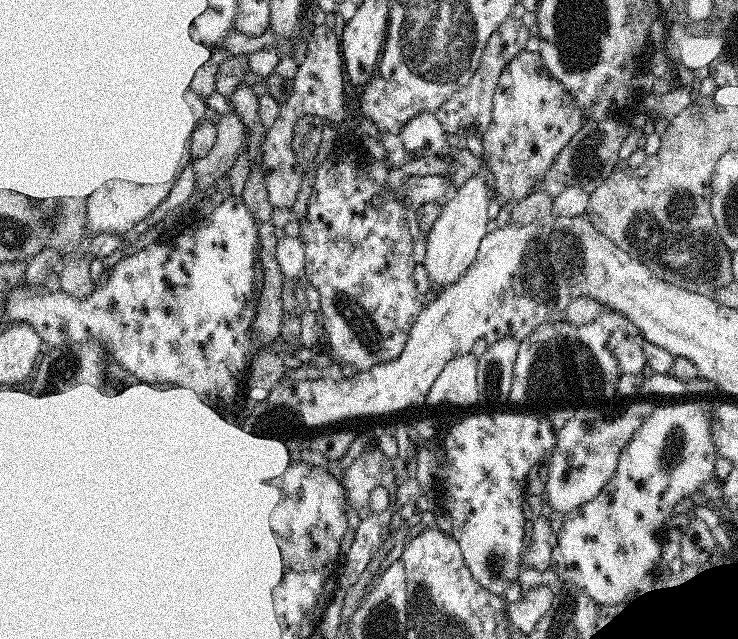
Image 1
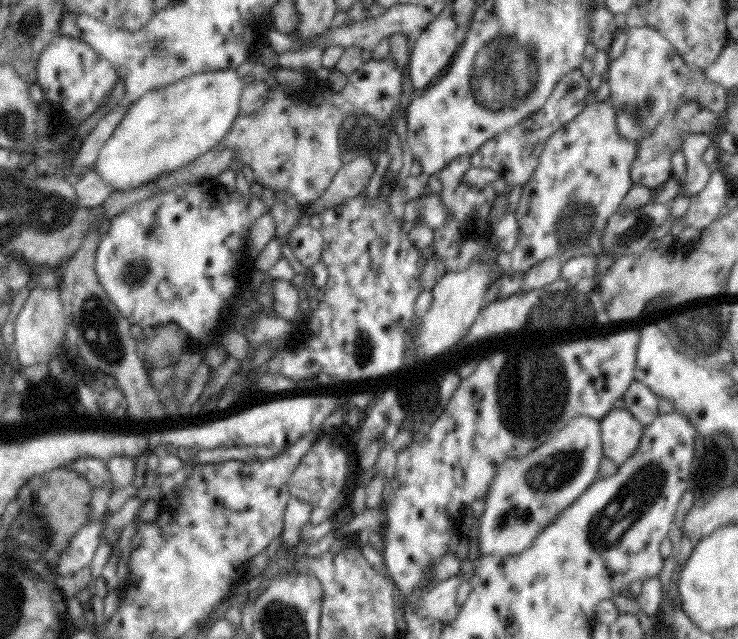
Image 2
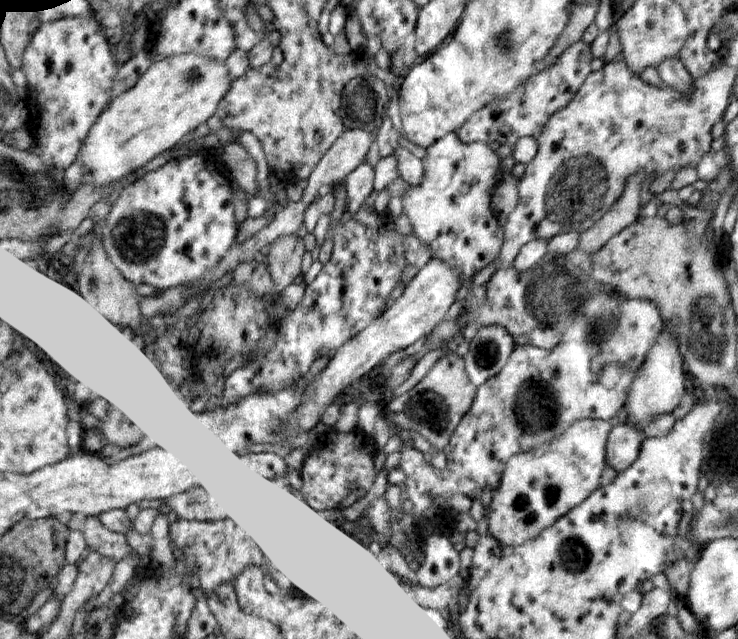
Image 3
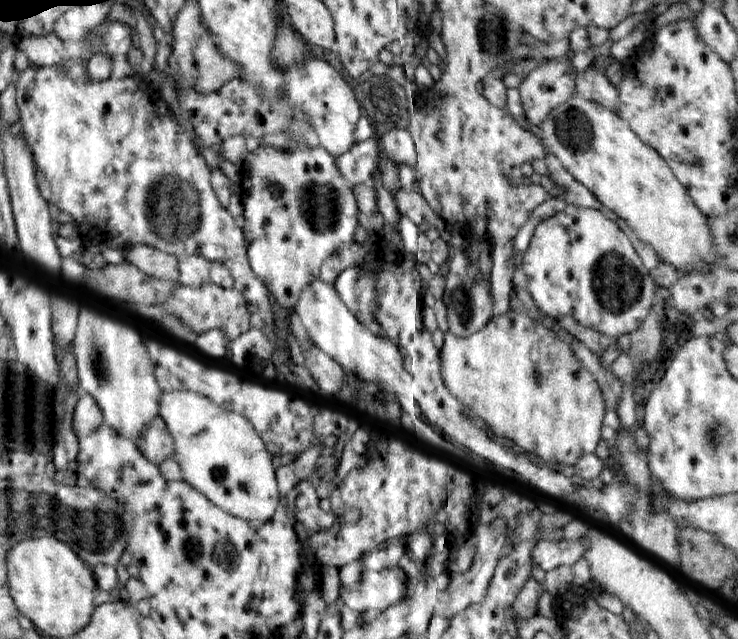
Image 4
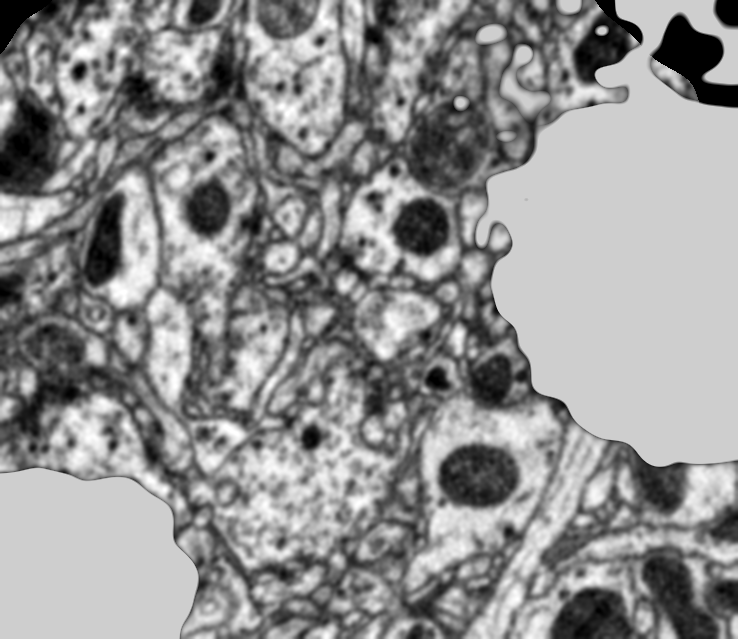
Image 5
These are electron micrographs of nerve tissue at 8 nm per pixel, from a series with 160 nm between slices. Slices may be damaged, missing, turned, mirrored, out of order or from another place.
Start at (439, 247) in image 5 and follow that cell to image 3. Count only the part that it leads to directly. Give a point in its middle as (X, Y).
(450, 212)

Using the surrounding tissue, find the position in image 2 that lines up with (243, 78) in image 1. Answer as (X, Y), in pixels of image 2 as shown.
(312, 61)

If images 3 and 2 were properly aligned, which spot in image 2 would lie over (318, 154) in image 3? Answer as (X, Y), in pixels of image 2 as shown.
(307, 188)

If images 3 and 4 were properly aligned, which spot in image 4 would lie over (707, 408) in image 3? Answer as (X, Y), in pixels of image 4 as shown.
(50, 383)

